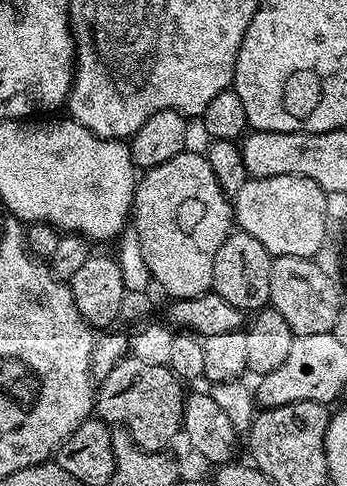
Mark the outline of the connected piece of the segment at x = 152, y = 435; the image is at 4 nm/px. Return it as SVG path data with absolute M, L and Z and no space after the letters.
M134 356L122 358L98 383L93 398L93 410L108 424L129 432L140 450L163 452L167 445L181 434L183 425L184 383L171 371L170 366L145 364Z

